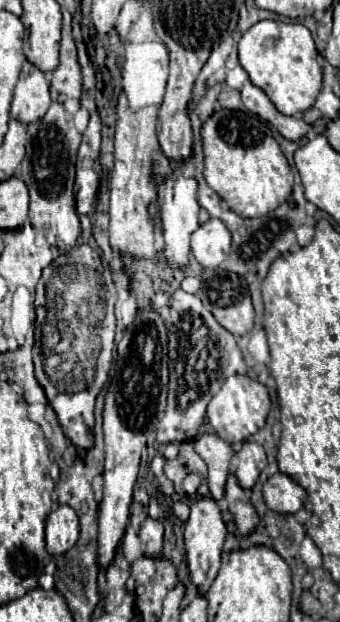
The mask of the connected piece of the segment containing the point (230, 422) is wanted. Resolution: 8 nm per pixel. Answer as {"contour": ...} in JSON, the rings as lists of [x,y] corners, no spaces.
{"contour":[[[231,375],[225,379],[219,393],[207,405],[207,417],[213,431],[221,439],[225,439],[227,443],[241,443],[243,439],[247,439],[265,425],[269,409],[271,409],[271,399],[263,383],[251,379],[249,375]]]}

